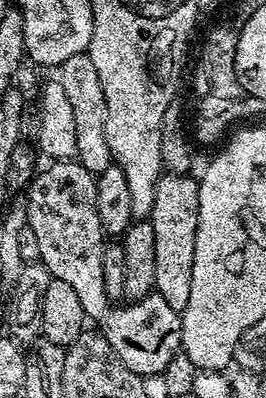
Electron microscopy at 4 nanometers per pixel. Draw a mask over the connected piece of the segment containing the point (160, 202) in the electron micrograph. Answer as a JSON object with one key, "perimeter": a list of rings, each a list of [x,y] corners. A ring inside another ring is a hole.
{"perimeter":[[[162,173],[155,188],[155,204],[151,221],[155,234],[155,293],[163,296],[171,308],[179,312],[187,308],[187,300],[191,296],[191,272],[195,264],[195,236],[199,224],[199,188],[198,179],[189,174]]]}

